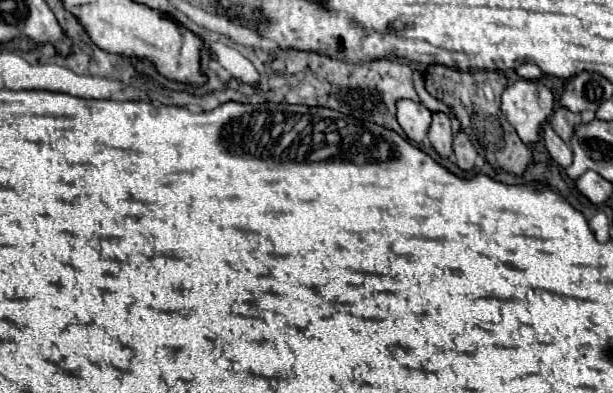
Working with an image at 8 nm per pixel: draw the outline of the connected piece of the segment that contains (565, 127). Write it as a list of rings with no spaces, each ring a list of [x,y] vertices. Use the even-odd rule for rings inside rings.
[[[559,106],[551,118],[551,124],[553,124],[553,130],[565,140],[569,142],[571,136],[573,136],[573,130],[575,130],[575,124],[581,122],[581,116],[575,114],[575,112],[569,112],[565,106]]]

